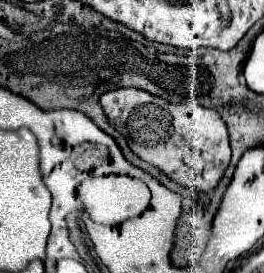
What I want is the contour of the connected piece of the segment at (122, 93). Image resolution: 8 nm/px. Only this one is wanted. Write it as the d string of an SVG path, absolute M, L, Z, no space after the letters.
M126 88L110 90L100 96L100 104L108 122L118 132L122 132L122 122L126 122L126 138L132 152L144 162L160 168L174 182L192 190L210 192L222 180L224 170L230 164L230 144L226 124L216 110L204 108L198 102L170 104L162 98L142 104L142 92L136 88L130 88L128 92Z

